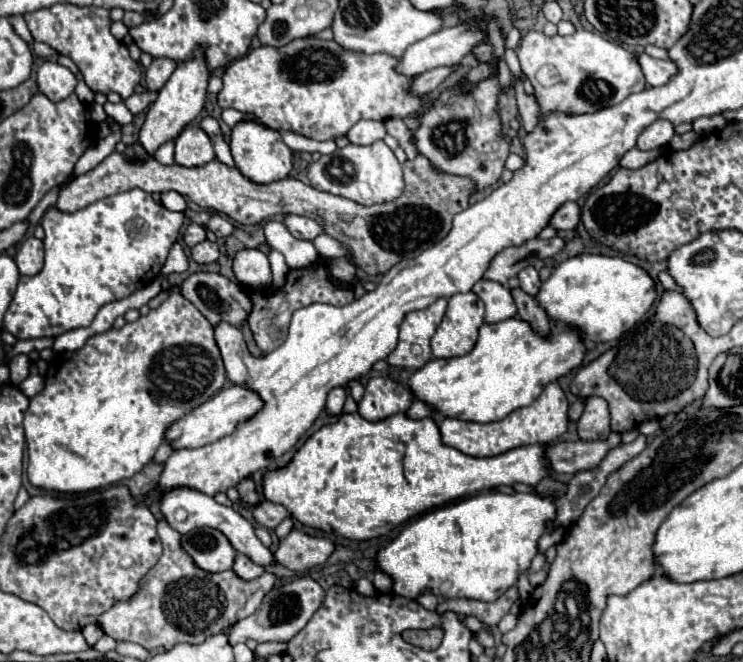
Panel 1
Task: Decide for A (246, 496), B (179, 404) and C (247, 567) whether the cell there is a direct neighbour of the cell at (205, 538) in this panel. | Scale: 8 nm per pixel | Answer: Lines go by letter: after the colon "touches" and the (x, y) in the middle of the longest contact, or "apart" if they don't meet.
A: apart
B: apart
C: touches (234, 560)

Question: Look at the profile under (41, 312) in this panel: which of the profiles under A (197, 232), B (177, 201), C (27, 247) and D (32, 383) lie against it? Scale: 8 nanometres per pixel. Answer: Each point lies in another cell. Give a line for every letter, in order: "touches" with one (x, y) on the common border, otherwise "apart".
A: touches (181, 232)
B: touches (171, 209)
C: touches (41, 266)
D: apart

